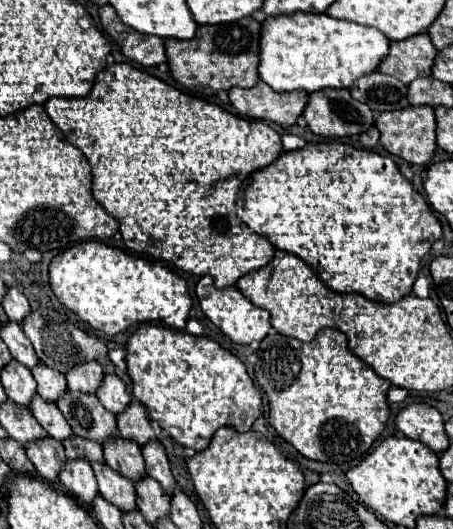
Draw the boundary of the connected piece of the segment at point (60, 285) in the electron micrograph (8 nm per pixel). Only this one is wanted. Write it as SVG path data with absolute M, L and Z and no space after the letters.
M95 240L79 242L57 254L49 264L49 286L67 310L111 336L133 324L157 320L171 328L185 328L191 310L191 296L181 276L159 262L133 260L123 250Z

